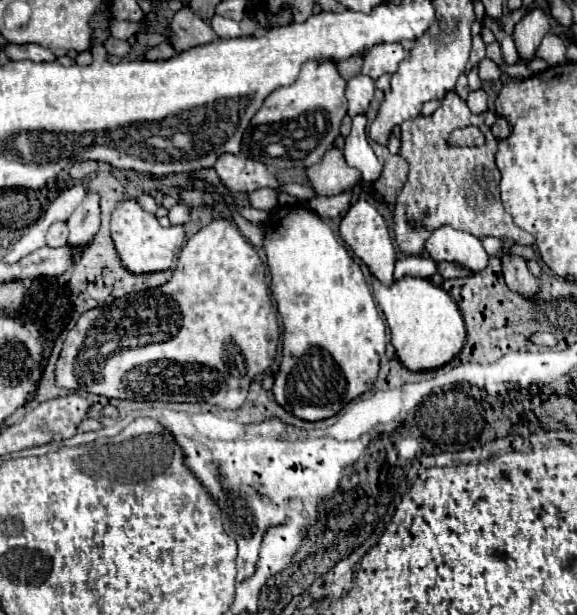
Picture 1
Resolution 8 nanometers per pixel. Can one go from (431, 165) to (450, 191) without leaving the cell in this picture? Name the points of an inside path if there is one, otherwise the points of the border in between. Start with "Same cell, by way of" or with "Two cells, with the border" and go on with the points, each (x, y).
Same cell, by way of (448, 176), (451, 190)

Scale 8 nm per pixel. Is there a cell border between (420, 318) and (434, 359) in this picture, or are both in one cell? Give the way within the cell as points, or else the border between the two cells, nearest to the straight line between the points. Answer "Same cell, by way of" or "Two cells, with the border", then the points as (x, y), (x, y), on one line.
Same cell, by way of (430, 339)

